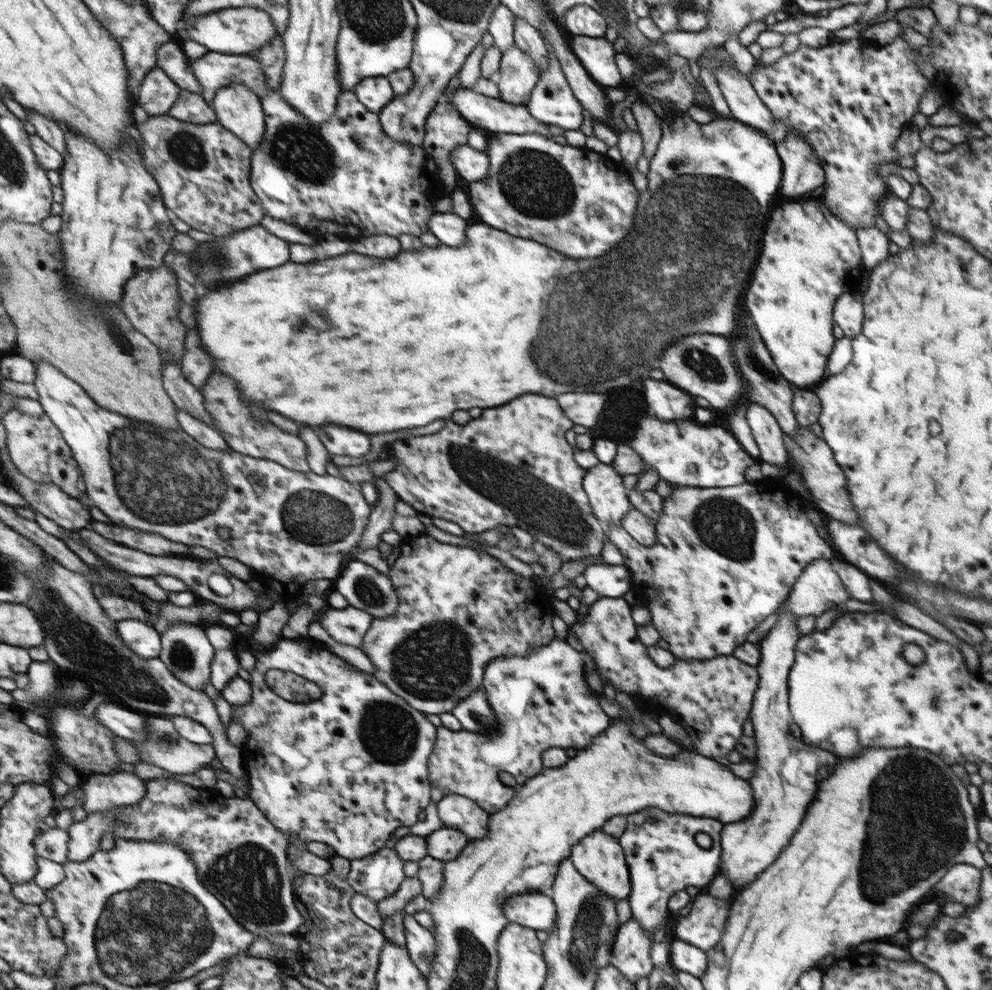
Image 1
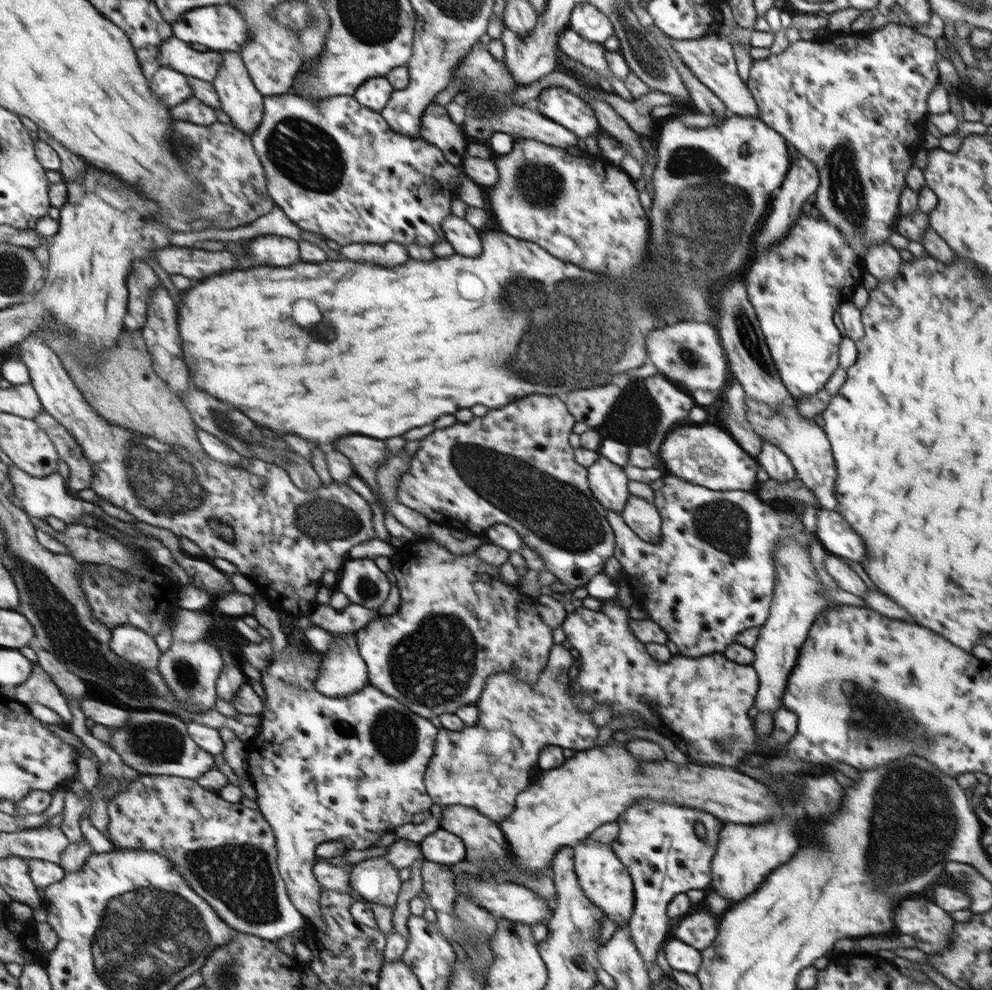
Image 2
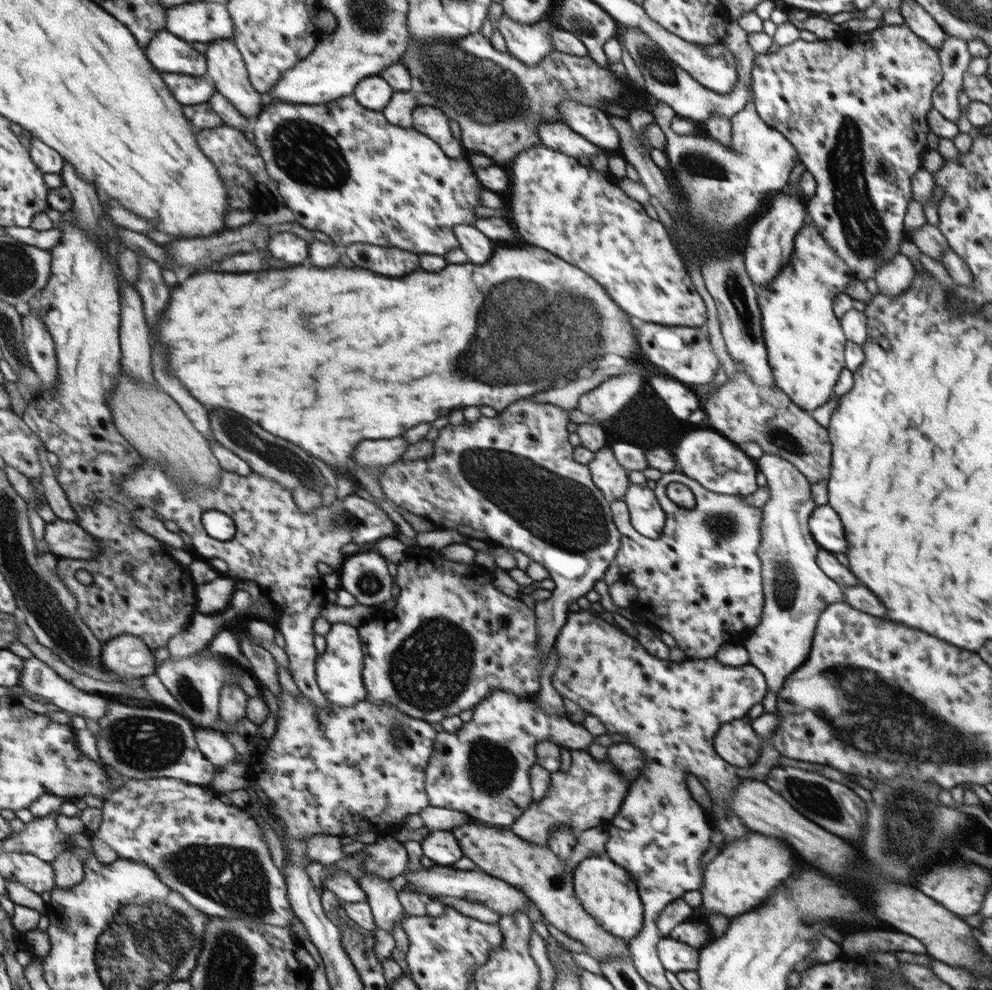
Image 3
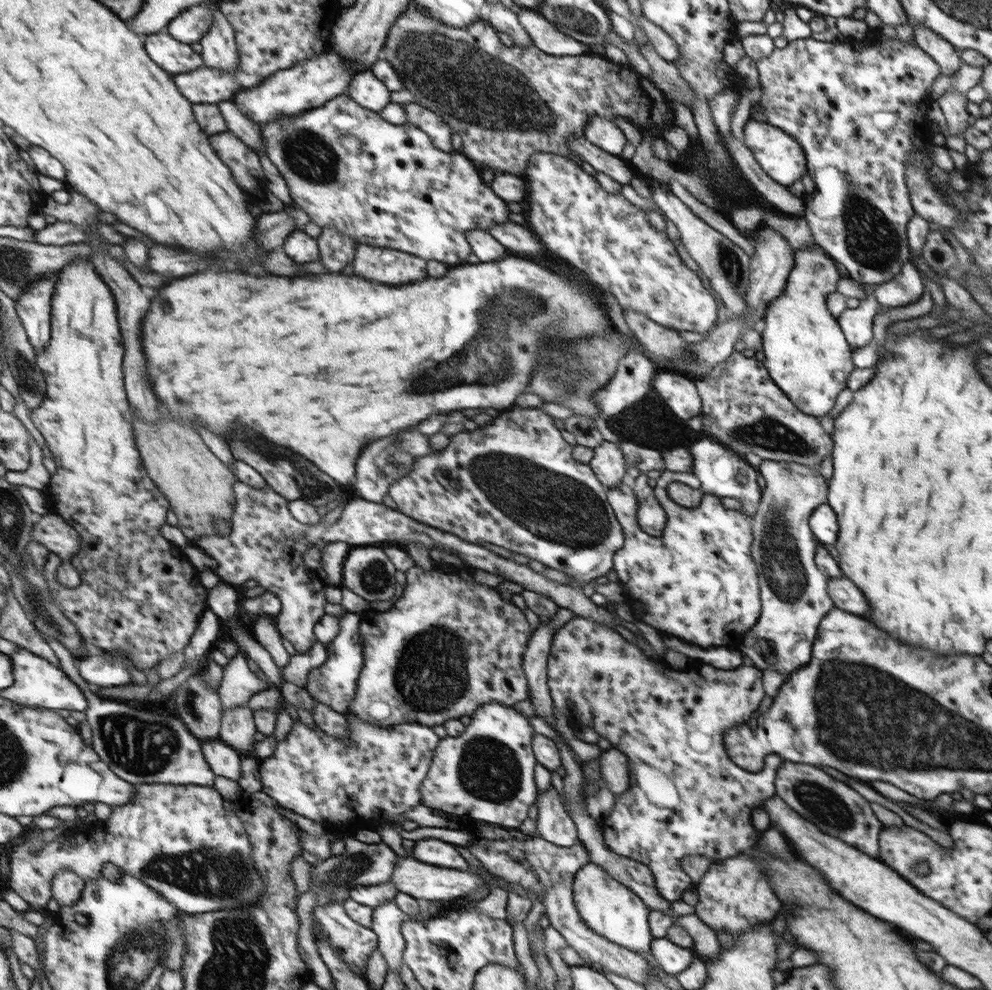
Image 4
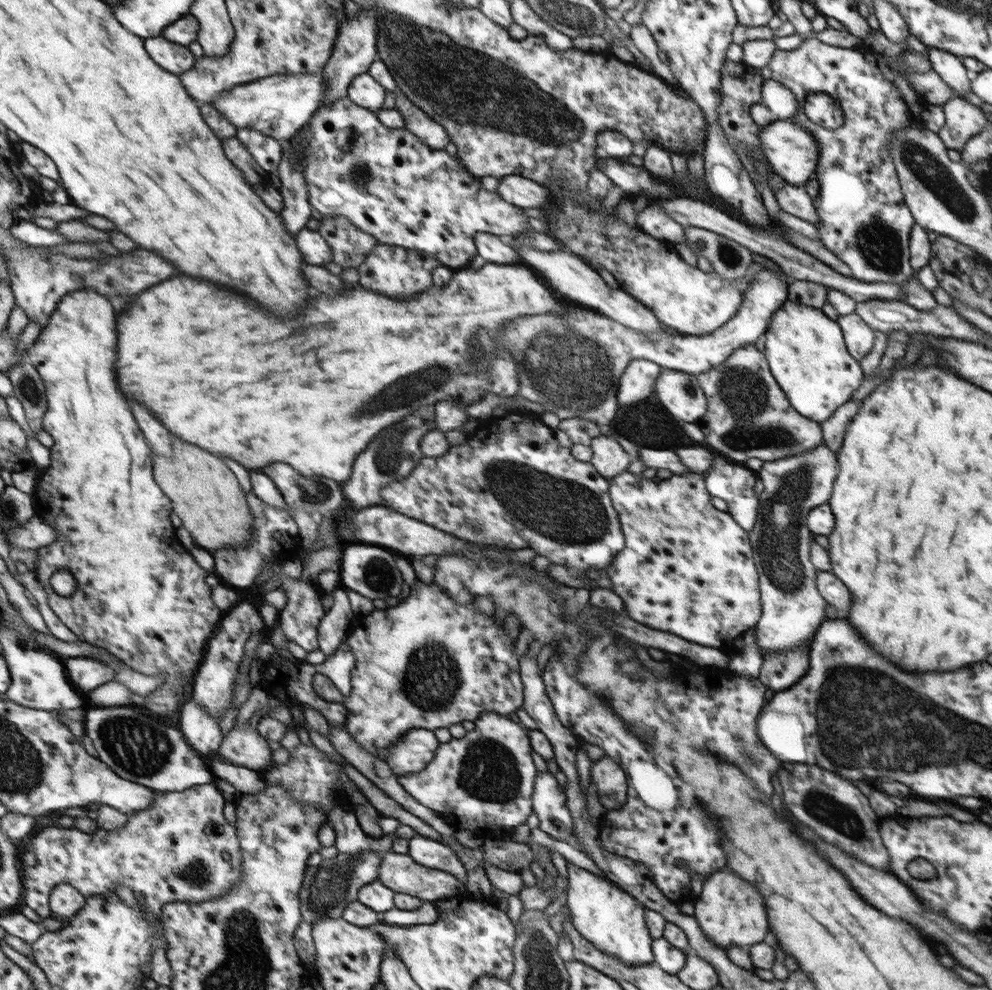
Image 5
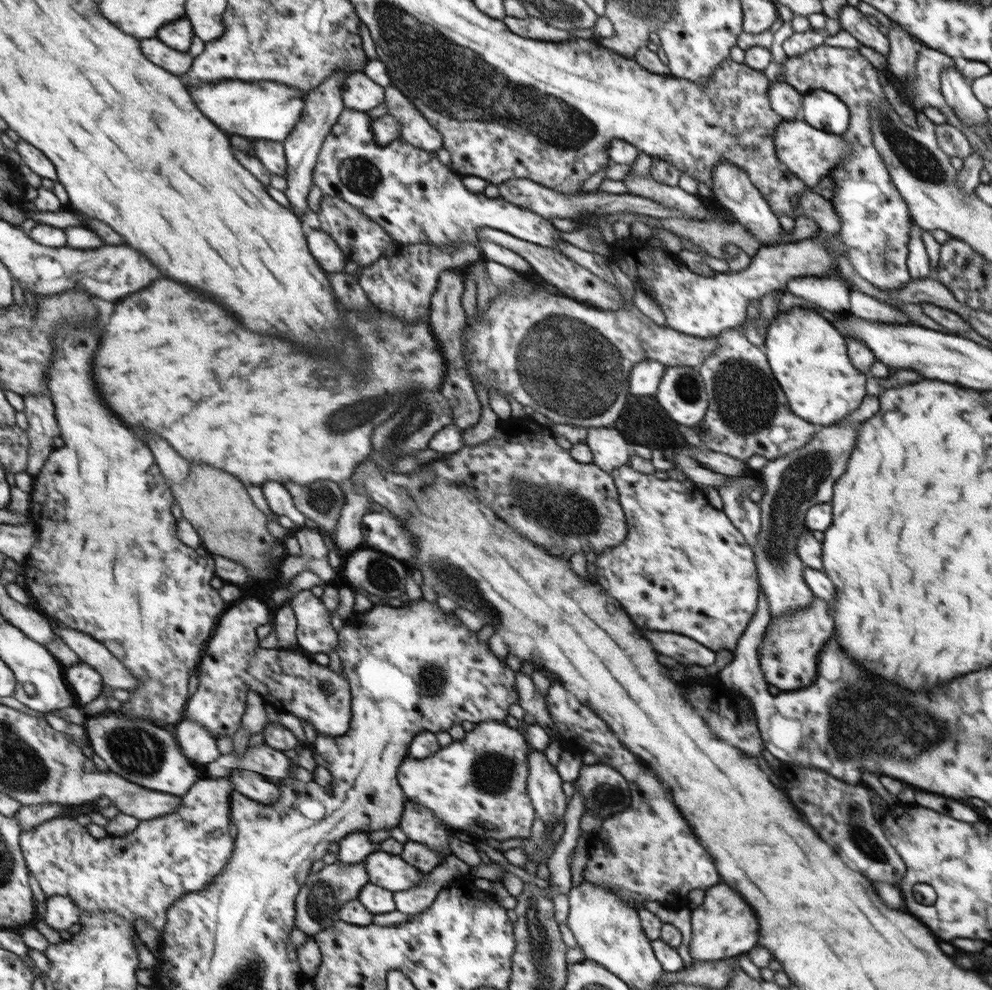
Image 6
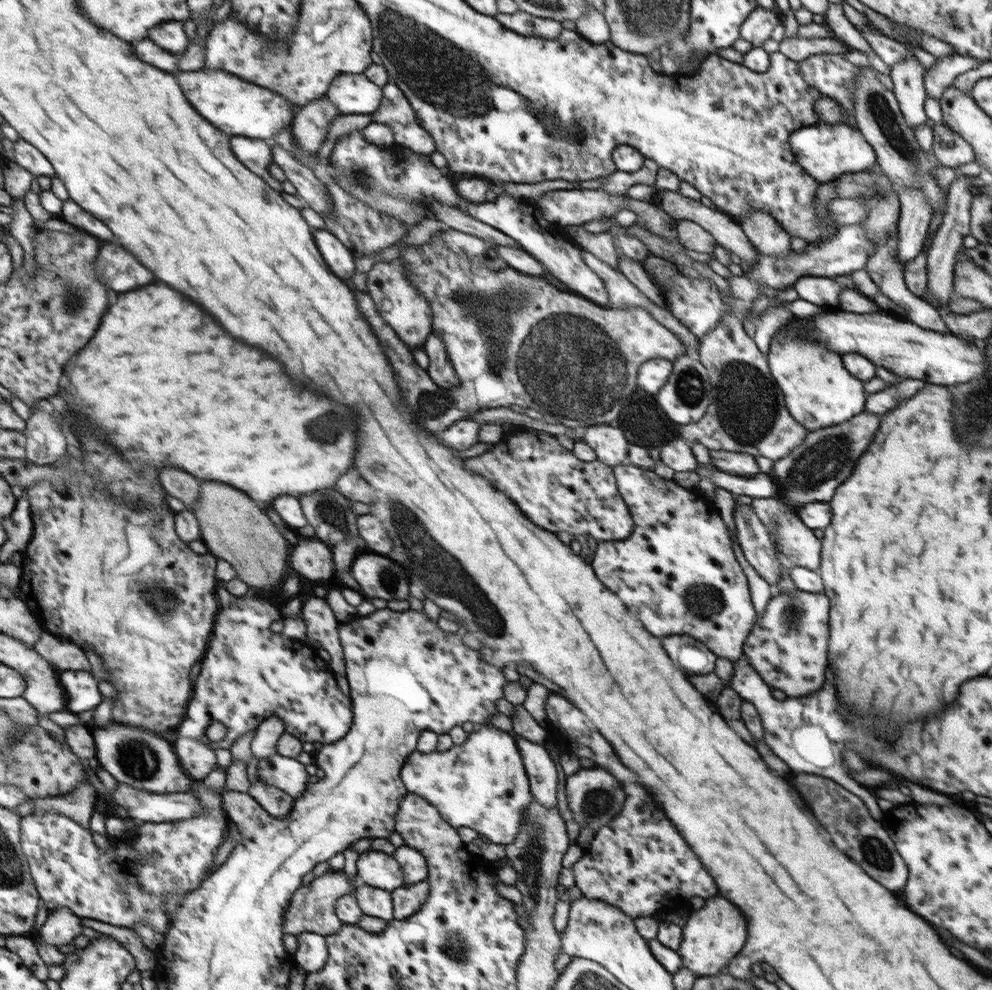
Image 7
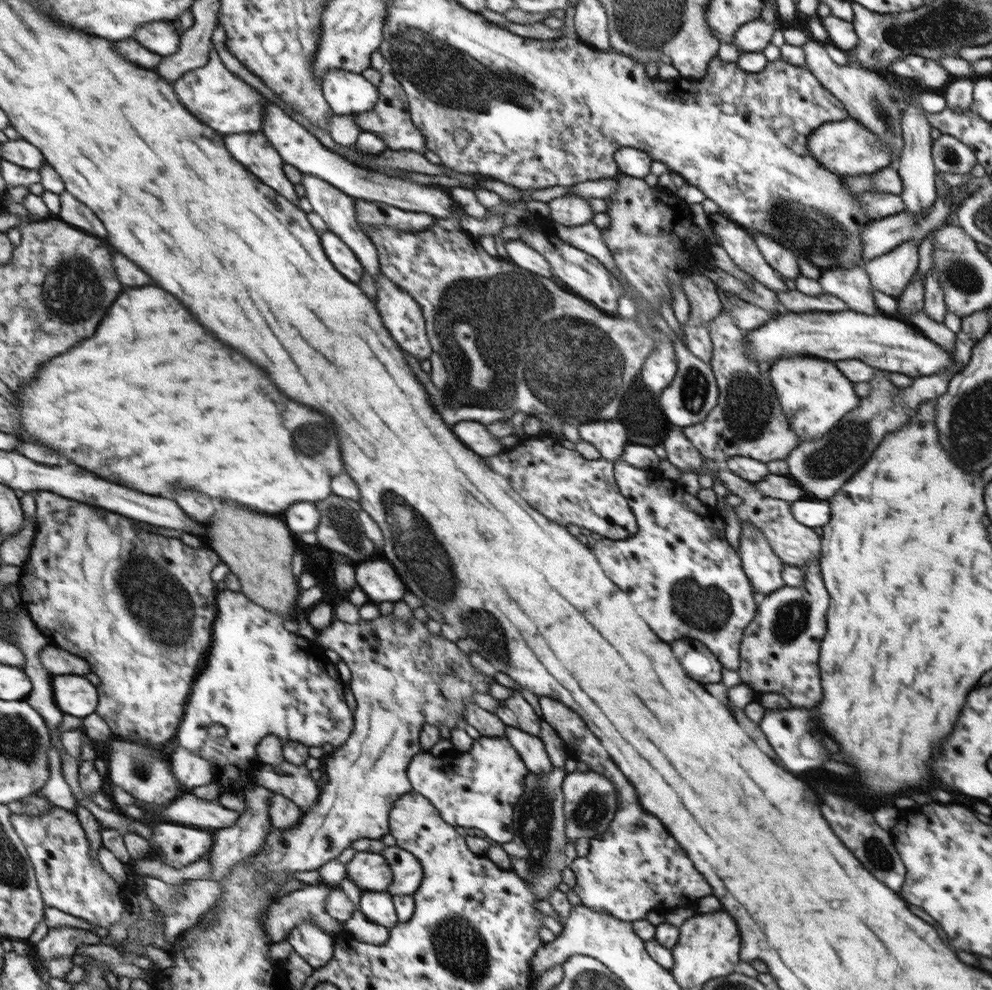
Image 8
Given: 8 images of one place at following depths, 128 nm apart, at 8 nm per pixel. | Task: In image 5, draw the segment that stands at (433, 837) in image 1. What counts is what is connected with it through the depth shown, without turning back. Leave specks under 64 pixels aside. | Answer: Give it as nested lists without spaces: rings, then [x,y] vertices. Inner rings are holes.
[[[416,834],[409,840],[408,854],[420,865],[448,871],[460,882],[467,883],[467,872],[464,864],[448,845]]]

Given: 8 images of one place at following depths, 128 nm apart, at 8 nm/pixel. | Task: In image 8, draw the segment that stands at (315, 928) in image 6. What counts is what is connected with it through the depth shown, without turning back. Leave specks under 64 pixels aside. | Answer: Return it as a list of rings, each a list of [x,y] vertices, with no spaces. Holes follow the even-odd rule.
[[[322,881],[315,885],[308,884],[306,888],[297,889],[289,895],[280,898],[277,902],[270,904],[270,908],[268,908],[268,920],[266,920],[266,931],[268,931],[268,935],[277,943],[286,941],[286,939],[290,938],[294,928],[298,928],[304,922],[316,922],[328,934],[334,936],[341,935],[345,932],[344,921],[334,918],[330,914],[330,911],[328,911],[328,907],[326,907],[328,898],[332,896],[332,892],[336,888],[339,888],[339,886],[332,886]]]

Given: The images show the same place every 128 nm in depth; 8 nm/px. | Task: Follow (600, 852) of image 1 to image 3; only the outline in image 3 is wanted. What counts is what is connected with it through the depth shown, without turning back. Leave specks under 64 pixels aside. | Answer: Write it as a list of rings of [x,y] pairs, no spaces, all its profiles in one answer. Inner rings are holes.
[[[605,854],[592,855],[576,865],[574,872],[575,894],[584,910],[615,938],[627,943],[644,928],[644,906],[636,882],[628,871]]]

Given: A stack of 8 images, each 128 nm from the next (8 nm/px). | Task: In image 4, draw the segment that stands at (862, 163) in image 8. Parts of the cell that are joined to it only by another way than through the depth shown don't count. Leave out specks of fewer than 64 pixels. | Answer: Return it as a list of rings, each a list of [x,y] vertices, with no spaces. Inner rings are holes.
[[[751,116],[743,130],[743,144],[754,154],[760,168],[778,184],[788,187],[802,178],[804,172],[807,172],[807,155],[804,154],[803,148],[800,147],[799,143],[796,143],[793,137],[785,134],[784,130],[780,130],[778,126],[758,121]]]

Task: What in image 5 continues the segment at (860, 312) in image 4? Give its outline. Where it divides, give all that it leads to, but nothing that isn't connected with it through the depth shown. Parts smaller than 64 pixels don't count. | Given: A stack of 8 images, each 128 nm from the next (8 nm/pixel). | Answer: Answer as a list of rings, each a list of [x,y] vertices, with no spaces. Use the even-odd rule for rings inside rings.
[[[858,314],[839,315],[837,321],[843,327],[846,343],[852,357],[861,359],[874,346],[875,330]]]

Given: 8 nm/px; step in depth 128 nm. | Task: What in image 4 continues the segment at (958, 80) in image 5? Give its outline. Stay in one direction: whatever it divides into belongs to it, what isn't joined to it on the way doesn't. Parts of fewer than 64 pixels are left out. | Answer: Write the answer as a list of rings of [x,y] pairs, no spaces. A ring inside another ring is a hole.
[[[922,24],[911,26],[911,28],[915,43],[935,58],[935,62],[939,64],[944,75],[953,77],[962,64],[960,55],[954,46]]]

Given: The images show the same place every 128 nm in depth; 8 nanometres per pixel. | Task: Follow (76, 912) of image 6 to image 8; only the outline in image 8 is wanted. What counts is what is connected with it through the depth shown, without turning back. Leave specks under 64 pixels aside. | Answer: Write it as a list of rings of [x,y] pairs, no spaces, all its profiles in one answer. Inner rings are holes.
[[[78,927],[51,928],[47,936],[36,944],[36,954],[44,964],[55,958],[72,958],[80,944],[99,945],[103,937]]]

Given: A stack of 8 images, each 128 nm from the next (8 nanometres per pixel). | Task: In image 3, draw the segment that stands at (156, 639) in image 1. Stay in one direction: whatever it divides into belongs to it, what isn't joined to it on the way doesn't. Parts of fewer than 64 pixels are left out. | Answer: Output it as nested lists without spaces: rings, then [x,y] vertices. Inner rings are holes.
[[[126,633],[107,641],[104,662],[120,676],[150,676],[157,674],[156,650],[142,637]]]

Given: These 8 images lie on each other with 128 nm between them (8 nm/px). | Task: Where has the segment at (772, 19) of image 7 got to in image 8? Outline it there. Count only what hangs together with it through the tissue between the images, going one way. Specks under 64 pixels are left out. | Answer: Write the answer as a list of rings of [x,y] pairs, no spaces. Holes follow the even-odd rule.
[[[761,16],[757,20],[747,22],[747,25],[738,31],[732,44],[743,52],[763,52],[771,44],[775,30],[775,26],[767,24]]]

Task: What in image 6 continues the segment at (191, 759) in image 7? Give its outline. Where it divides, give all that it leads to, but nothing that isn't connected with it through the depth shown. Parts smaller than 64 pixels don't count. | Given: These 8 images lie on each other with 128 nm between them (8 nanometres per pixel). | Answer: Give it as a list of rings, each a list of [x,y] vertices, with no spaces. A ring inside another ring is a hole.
[[[184,719],[184,722],[177,726],[177,734],[182,748],[188,750],[184,753],[196,764],[200,762],[200,770],[204,770],[202,764],[213,764],[223,755],[218,737],[198,721]]]

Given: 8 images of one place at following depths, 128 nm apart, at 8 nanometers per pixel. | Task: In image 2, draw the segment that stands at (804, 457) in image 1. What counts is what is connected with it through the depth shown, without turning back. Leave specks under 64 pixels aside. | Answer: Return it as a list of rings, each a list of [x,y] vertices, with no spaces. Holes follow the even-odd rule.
[[[746,396],[746,417],[761,440],[780,446],[780,449],[788,455],[795,466],[797,479],[814,493],[820,505],[819,509],[839,512],[840,502],[837,500],[836,488],[839,477],[838,466],[831,441],[823,428],[816,424],[814,419],[804,418],[792,401],[784,402],[778,410],[774,410],[772,406],[766,406]]]

